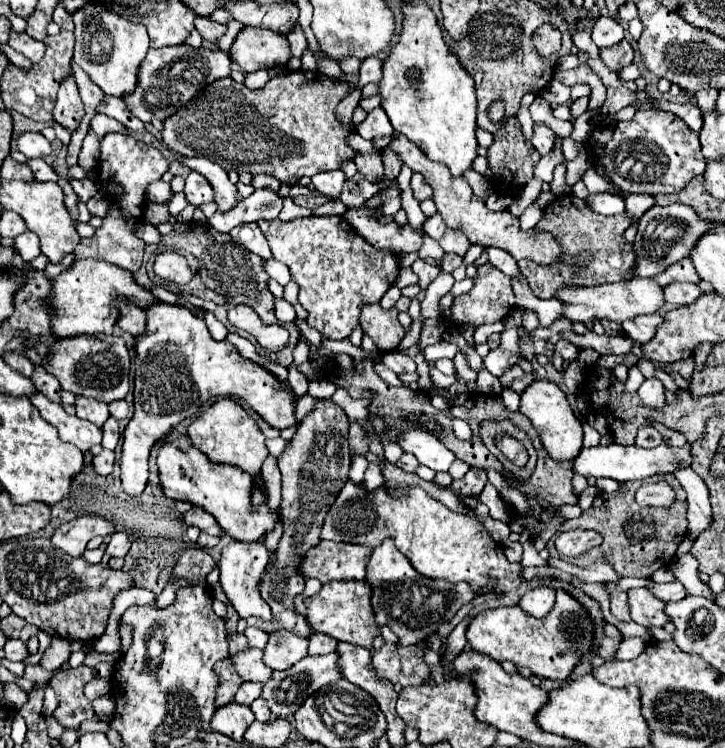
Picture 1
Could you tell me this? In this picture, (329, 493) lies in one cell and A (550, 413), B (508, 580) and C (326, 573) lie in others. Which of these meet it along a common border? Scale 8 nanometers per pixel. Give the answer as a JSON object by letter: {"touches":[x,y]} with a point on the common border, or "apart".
{"A":"apart","B":{"touches":[331,507]},"C":{"touches":[301,559]}}

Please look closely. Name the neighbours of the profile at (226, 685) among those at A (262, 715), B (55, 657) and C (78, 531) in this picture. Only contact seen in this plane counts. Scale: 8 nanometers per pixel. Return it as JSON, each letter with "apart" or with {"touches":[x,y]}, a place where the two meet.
{"A":"apart","B":"apart","C":"apart"}

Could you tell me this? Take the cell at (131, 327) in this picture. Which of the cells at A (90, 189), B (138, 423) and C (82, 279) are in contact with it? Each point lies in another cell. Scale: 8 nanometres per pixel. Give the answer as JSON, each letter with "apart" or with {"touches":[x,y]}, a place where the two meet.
{"A":"apart","B":{"touches":[145,326]},"C":{"touches":[136,306]}}

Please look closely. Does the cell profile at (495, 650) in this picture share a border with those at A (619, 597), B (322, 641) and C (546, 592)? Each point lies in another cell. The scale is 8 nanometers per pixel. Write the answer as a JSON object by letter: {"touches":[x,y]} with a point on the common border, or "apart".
{"A":"apart","B":"apart","C":{"touches":[544,615]}}

